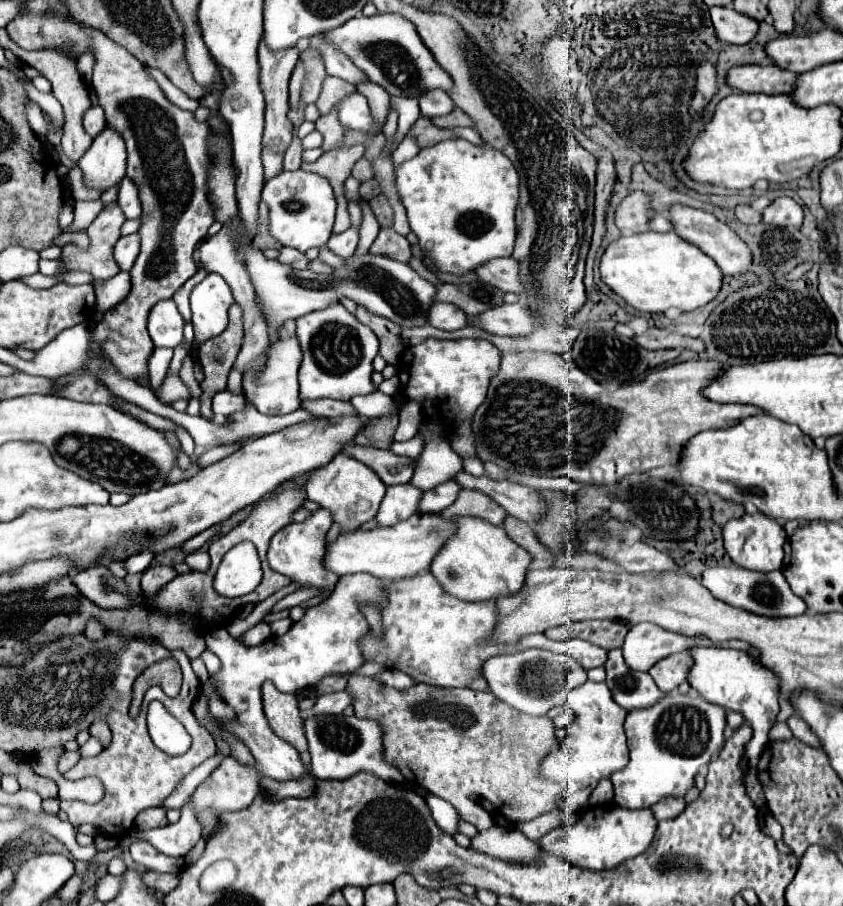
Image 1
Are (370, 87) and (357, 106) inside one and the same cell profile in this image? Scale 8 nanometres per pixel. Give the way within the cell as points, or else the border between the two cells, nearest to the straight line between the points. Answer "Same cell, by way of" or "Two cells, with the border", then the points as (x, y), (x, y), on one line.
Two cells, with the border (354, 90), (367, 98), (371, 115), (376, 119), (379, 126)

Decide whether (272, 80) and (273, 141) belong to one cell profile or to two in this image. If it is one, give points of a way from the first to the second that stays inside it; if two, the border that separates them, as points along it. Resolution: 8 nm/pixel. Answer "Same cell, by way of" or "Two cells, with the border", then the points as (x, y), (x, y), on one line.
Same cell, by way of (278, 111)

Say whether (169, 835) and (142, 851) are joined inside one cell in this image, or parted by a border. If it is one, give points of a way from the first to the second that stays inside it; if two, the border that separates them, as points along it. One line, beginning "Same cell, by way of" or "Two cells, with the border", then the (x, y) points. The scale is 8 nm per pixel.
Two cells, with the border (135, 839), (149, 842), (156, 850), (166, 854), (166, 856), (183, 857)

